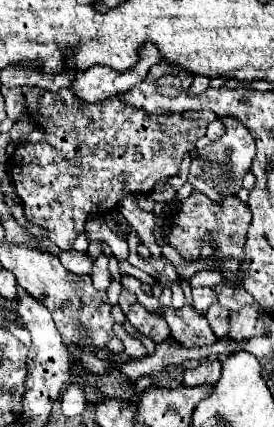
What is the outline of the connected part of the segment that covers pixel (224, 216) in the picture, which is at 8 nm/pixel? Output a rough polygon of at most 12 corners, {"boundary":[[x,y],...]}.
{"boundary":[[193,191],[169,217],[169,245],[197,261],[213,257],[243,261],[251,209]]}

